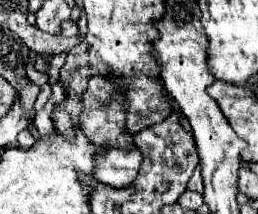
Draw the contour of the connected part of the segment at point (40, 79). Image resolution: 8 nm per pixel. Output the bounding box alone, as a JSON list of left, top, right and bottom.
[26,60,49,87]

